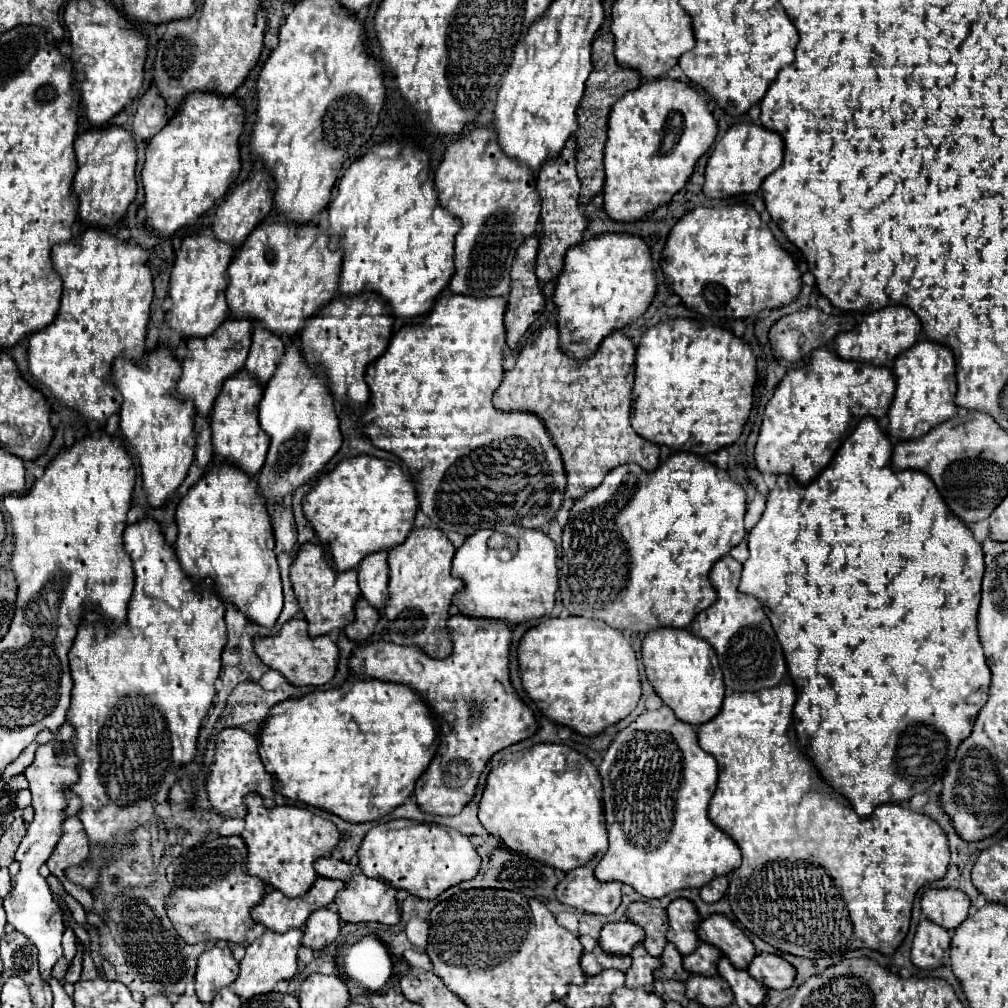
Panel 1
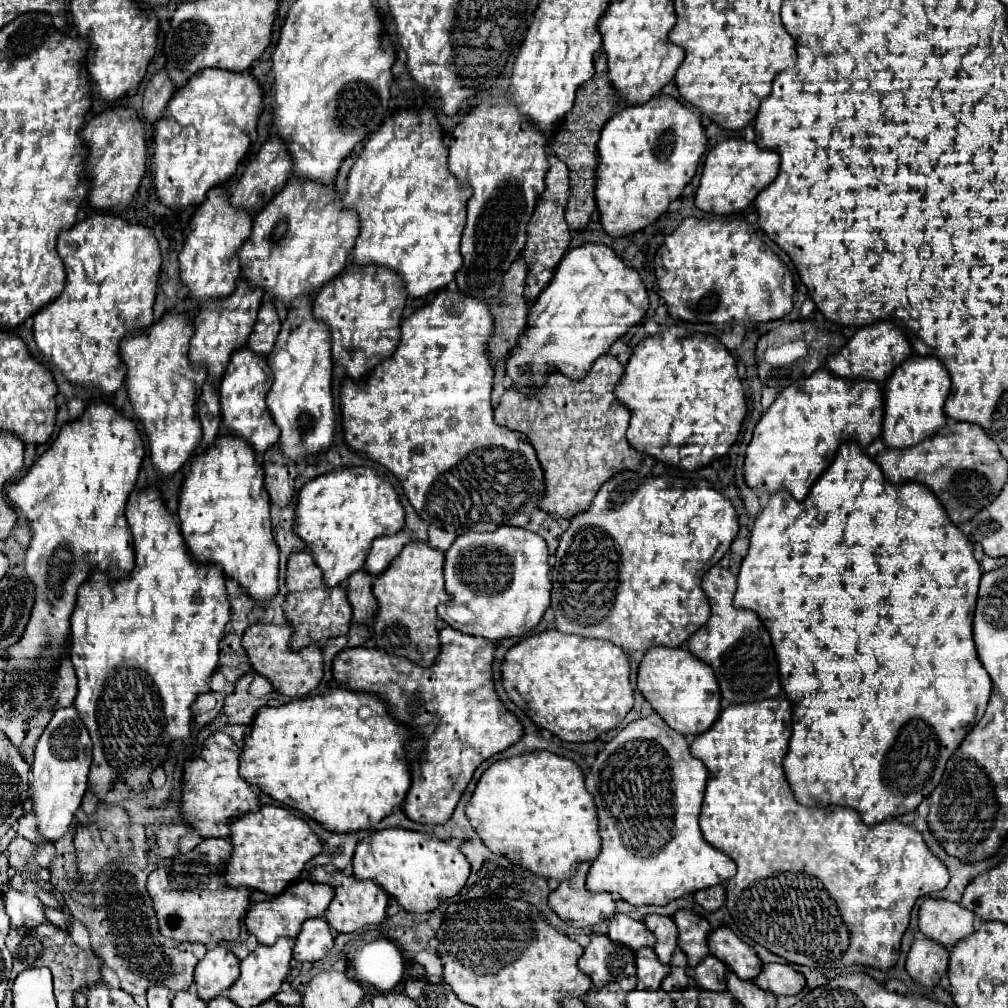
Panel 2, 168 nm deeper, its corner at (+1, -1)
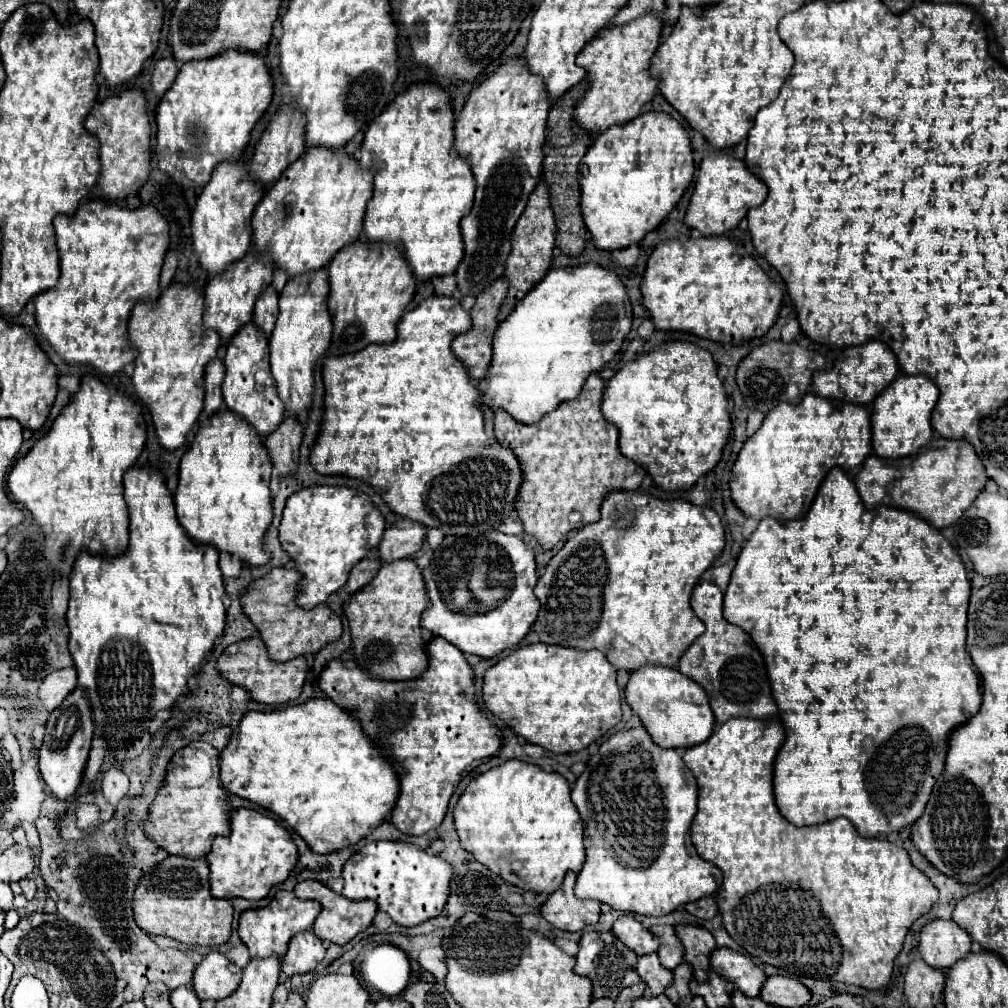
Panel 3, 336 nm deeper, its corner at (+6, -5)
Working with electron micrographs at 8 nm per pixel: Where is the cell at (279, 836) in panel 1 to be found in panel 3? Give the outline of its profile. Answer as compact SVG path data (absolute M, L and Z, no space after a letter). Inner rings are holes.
M232 809L230 835L216 837L216 841L212 843L212 851L206 855L206 861L210 867L208 881L212 897L242 897L260 901L274 885L286 881L298 861L298 851L288 829L282 827L276 819L250 809Z

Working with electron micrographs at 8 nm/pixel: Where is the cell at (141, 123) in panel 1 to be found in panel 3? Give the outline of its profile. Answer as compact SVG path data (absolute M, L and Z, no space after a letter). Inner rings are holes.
M164 57L156 63L156 69L154 69L154 75L152 75L152 91L162 97L170 85L174 83L178 75L178 63L174 57Z

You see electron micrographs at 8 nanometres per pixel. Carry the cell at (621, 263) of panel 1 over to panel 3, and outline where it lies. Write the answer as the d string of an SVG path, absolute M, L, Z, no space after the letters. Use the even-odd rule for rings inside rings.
M594 263L572 269L550 269L548 275L528 291L512 315L508 315L496 329L492 341L492 365L478 383L480 405L490 409L504 409L524 425L538 423L546 413L556 409L562 401L574 399L590 373L598 373L620 351L624 337L632 327L632 305L622 281L608 269Z

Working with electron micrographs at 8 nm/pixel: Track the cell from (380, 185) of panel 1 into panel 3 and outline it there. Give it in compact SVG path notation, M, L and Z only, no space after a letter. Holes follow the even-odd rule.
M416 83L412 87L408 87L404 93L398 94L395 99L386 107L384 113L380 113L370 123L366 135L364 135L364 143L360 149L360 165L364 169L374 169L374 195L368 201L368 209L366 209L366 217L364 217L364 229L366 229L366 241L370 243L392 243L402 247L406 259L410 261L416 279L432 279L432 277L444 277L456 271L456 267L462 261L462 253L464 253L464 241L462 241L462 233L460 233L460 219L464 215L470 213L472 209L472 201L474 201L474 189L476 189L476 179L472 177L472 169L470 165L456 153L454 147L454 109L452 109L452 97L438 85L434 83Z

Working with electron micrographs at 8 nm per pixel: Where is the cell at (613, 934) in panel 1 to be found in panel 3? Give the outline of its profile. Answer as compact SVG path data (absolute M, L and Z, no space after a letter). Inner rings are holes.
M622 915L614 921L612 933L616 933L616 937L630 947L638 957L648 955L648 953L656 953L660 941L656 941L656 937L640 923L636 921L632 915Z

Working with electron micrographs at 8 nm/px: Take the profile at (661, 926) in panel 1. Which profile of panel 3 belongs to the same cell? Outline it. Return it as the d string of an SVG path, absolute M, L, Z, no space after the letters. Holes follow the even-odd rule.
M656 925L656 927L650 927L650 931L660 939L658 957L660 957L662 965L666 969L674 971L684 961L684 947L682 947L680 939L676 937L674 927L670 927L670 925Z

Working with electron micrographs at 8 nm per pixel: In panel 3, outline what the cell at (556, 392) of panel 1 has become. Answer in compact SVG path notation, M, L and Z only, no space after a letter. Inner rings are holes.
M592 373L580 395L572 401L564 401L556 411L548 413L540 423L536 425L522 425L516 419L512 419L504 409L496 409L494 413L494 433L496 441L512 453L516 453L516 459L520 461L520 467L524 471L524 481L520 485L520 497L516 499L516 511L524 525L524 533L532 535L544 551L554 549L554 545L570 531L578 531L584 525L596 523L600 519L600 505L608 493L614 491L636 491L646 475L646 471L640 471L640 467L626 459L618 449L618 429L608 423L602 417L600 401L604 393L604 381L598 377L598 373Z

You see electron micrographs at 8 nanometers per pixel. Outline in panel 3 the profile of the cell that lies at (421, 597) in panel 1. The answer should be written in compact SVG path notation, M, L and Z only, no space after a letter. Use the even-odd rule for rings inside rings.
M412 559L384 563L378 575L344 603L344 615L350 623L352 649L356 663L372 677L384 681L416 679L426 671L428 657L422 641L420 615L430 605L422 573Z

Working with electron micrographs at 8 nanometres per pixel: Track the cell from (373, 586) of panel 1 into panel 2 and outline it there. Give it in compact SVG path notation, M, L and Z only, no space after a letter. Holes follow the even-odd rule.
M399 531L397 535L385 535L385 537L379 537L373 541L373 547L365 559L365 571L371 573L373 577L381 575L389 563L401 553L403 545L409 541L409 535L407 531Z

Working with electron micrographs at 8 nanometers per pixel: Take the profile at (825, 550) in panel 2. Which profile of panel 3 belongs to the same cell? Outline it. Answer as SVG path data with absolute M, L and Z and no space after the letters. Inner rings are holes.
M832 469L828 473L804 519L776 521L766 517L760 521L758 529L752 533L752 537L746 541L746 547L738 555L730 585L724 593L722 613L728 623L742 627L752 637L766 663L772 697L778 705L780 721L786 731L786 741L774 761L774 799L786 821L796 827L806 827L846 817L856 827L860 837L884 837L886 833L914 825L922 817L932 787L944 769L944 757L948 749L946 733L950 735L956 727L968 721L982 703L980 681L974 663L964 649L968 599L970 581L966 577L966 567L954 547L942 537L942 533L908 511L888 507L866 511L860 495L856 493L854 481L842 469Z

